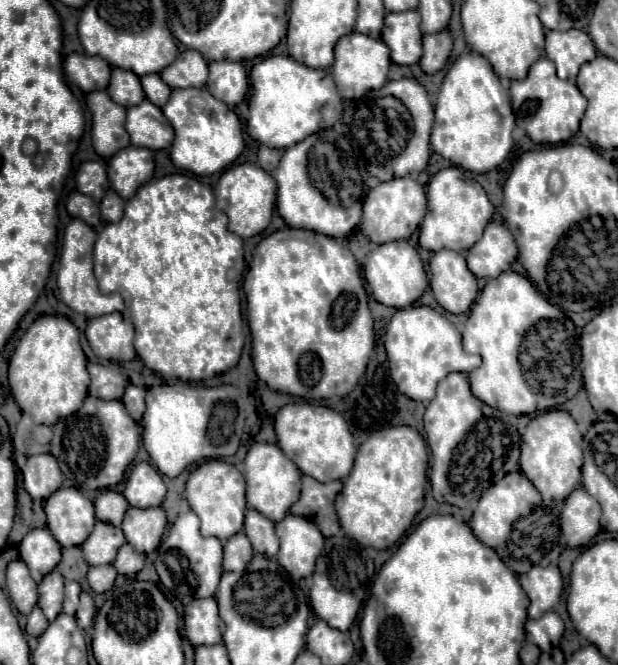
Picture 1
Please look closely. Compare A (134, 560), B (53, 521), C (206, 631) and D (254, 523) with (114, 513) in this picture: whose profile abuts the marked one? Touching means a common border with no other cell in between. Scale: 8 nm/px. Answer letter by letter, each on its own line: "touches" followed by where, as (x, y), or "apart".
A: apart
B: touches (94, 509)
C: apart
D: apart

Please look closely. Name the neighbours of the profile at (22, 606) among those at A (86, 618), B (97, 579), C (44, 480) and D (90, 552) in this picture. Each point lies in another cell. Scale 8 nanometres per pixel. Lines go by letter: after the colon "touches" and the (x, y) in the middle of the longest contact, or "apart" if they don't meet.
A: apart
B: apart
C: apart
D: apart

